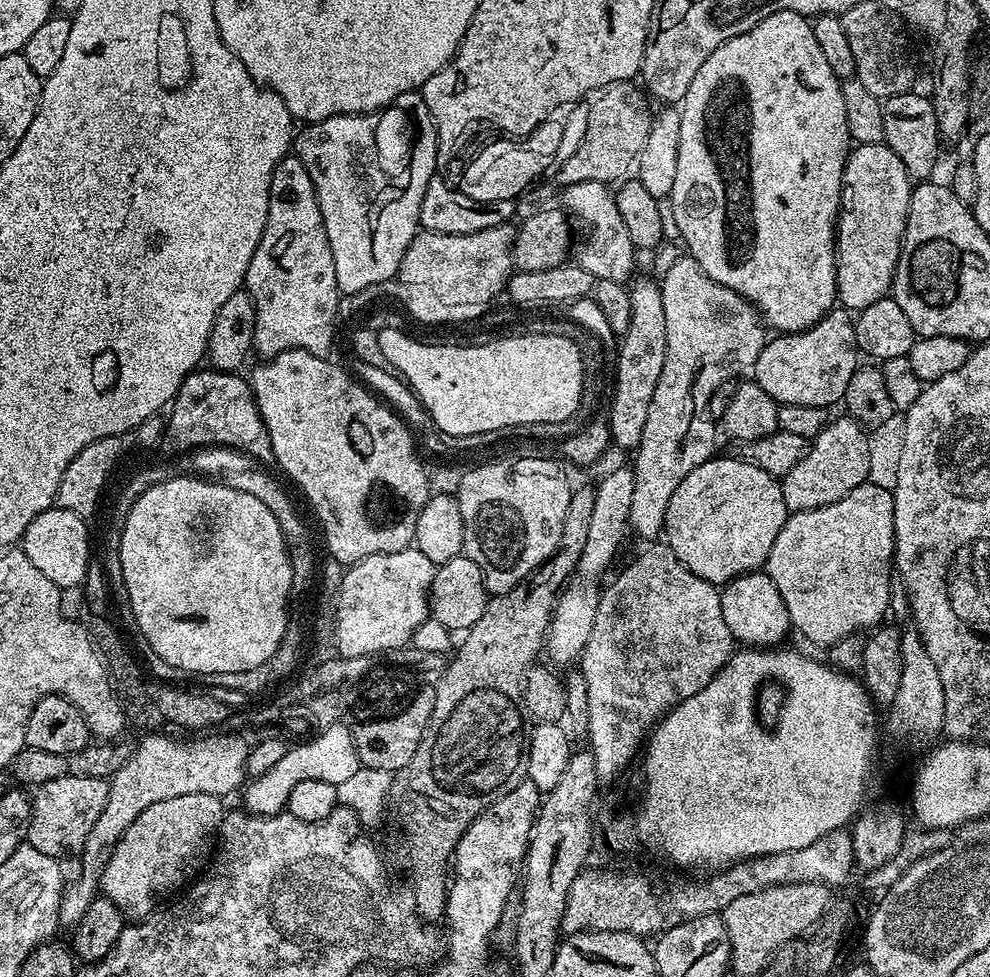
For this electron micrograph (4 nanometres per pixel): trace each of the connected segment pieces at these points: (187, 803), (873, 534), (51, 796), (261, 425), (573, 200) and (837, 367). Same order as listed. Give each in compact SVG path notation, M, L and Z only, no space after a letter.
M181 794L179 798L166 798L166 802L154 802L154 806L142 810L142 814L138 814L138 818L130 822L120 841L108 853L104 871L98 877L99 891L107 896L110 902L114 902L114 906L118 906L118 910L125 918L149 916L151 912L161 907L162 902L179 893L185 885L195 881L203 873L213 855L214 841L217 839L220 825L224 822L226 815L224 804L225 801L219 796Z
M865 482L860 484L846 498L830 506L822 506L809 512L794 512L778 530L774 546L770 546L766 571L778 586L782 602L790 614L795 631L800 631L812 644L831 646L842 638L863 633L863 628L872 630L881 623L888 599L892 596L894 584L894 553L896 531L894 530L894 502L892 488Z
M54 778L54 782L46 782L39 785L35 789L32 801L32 817L28 823L28 834L26 843L34 846L34 850L42 850L42 854L54 856L57 858L65 858L64 856L72 856L83 853L84 843L90 834L90 830L94 830L94 822L98 822L98 814L102 814L102 810L106 806L106 798L108 797L108 780L99 780L98 778Z
M204 366L191 372L172 399L168 414L168 424L166 420L162 428L162 444L165 444L170 451L176 452L175 454L215 446L217 448L232 448L236 452L244 453L245 456L251 456L252 459L265 466L272 466L276 463L274 446L270 442L270 434L264 421L264 415L258 410L256 398L252 394L252 385L245 377L243 380L236 372L217 372L211 366Z
M588 181L565 187L562 194L564 194L563 211L569 217L577 216L581 226L588 231L588 241L580 248L578 263L591 276L606 280L627 281L636 268L638 249L632 243L625 224L622 223L622 214L618 214L613 189L602 181Z
M843 306L833 307L814 326L801 332L786 332L773 335L762 346L754 366L750 369L754 382L776 400L777 405L793 404L794 406L818 406L828 408L832 404L839 405L846 394L846 386L850 386L850 378L858 367L858 349L856 347L856 325L854 316Z

